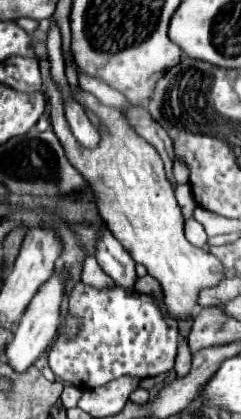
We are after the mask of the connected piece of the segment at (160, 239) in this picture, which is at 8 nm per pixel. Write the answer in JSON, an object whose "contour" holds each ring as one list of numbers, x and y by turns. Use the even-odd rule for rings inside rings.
{"contour":[[54,78,44,82,44,92,50,102,52,130,64,146,72,166,92,186,100,216,108,222,108,228,124,244,124,248,128,248,130,256,134,256,134,262,144,264,148,274,162,284,164,304,170,316,176,320,186,318,196,306,198,290,218,284,224,266,212,254,186,240,184,218,178,210,174,188,164,174,162,158,142,136,138,136,138,132,134,132,120,108,102,104,94,94,84,92,82,88,70,88,72,98,100,120,100,144,96,148,82,148,66,122,66,98]]}

